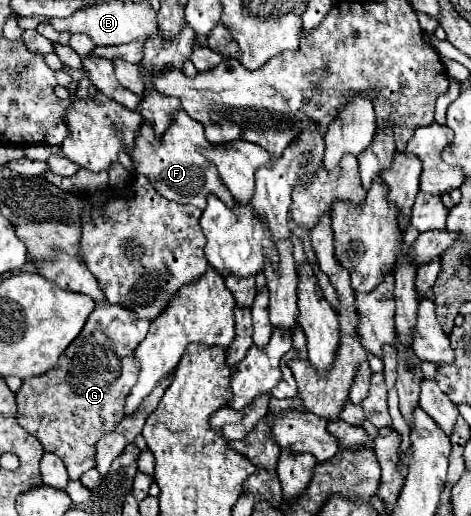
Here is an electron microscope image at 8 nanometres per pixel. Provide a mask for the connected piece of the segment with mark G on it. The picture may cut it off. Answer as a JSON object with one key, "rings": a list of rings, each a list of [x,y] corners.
{"rings":[[[101,301],[89,315],[81,337],[65,349],[61,361],[45,377],[31,377],[23,381],[17,395],[17,423],[33,437],[37,437],[45,451],[55,453],[67,467],[71,479],[93,469],[95,443],[103,433],[113,431],[123,419],[121,405],[129,389],[137,381],[135,349],[145,339],[149,321],[129,313],[121,305]]]}

